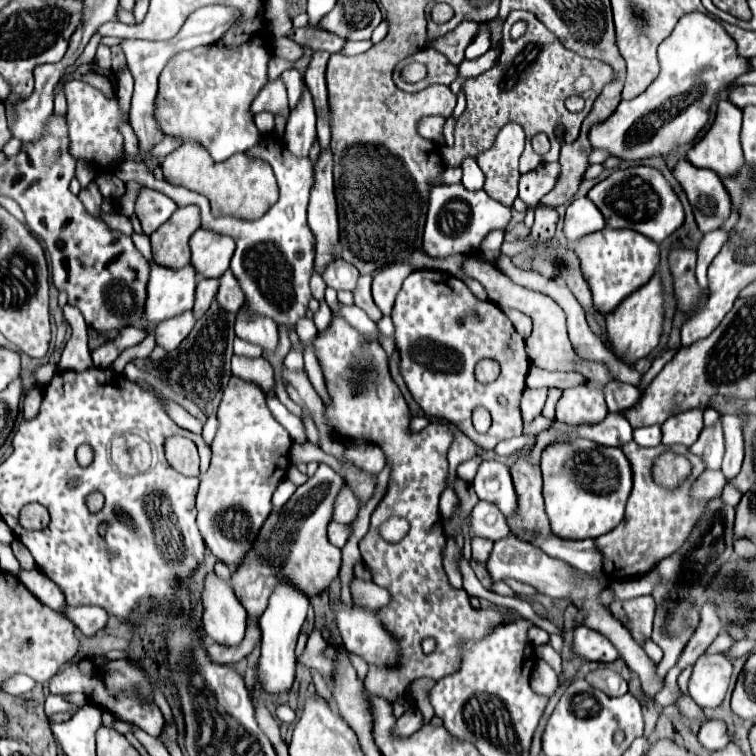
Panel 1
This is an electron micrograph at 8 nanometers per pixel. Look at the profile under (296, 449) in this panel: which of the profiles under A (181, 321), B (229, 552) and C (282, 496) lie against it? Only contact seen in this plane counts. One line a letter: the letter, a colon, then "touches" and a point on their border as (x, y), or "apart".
A: apart
B: touches (289, 451)
C: apart

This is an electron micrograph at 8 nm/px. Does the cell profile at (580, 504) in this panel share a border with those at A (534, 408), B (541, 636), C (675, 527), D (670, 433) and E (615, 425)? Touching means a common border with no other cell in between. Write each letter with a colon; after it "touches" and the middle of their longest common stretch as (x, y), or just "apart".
A: apart
B: apart
C: touches (628, 496)
D: apart
E: touches (595, 441)

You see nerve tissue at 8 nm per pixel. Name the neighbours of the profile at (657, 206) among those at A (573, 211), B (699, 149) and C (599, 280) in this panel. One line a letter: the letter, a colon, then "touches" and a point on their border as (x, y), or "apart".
A: touches (597, 209)
B: apart
C: touches (636, 231)

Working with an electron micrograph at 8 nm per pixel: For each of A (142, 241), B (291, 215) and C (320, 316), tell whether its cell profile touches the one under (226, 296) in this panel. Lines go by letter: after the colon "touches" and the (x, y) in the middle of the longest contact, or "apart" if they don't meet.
A: apart
B: touches (239, 285)
C: apart

